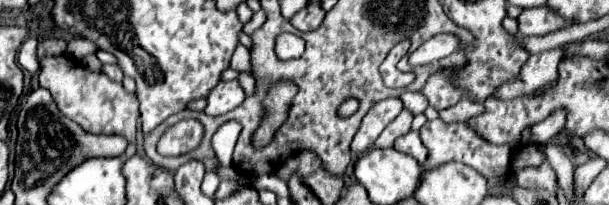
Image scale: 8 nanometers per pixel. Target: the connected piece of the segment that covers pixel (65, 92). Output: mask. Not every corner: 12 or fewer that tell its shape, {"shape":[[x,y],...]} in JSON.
{"shape":[[42,59],[40,85],[88,133],[134,141],[138,99],[72,59]]}

